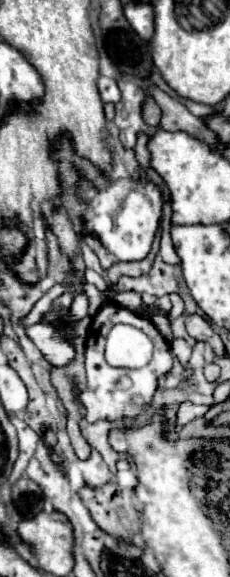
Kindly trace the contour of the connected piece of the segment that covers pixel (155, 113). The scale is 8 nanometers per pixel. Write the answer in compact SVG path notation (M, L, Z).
M152 100L150 104L142 104L142 118L148 126L158 126L160 122L160 108L156 106L156 102Z

